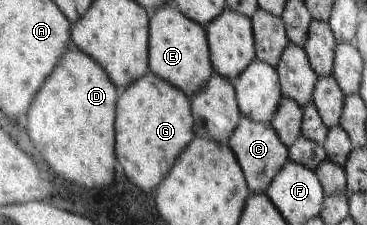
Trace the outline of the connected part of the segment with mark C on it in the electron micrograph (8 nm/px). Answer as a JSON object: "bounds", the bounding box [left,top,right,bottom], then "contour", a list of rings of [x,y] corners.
{"bounds":[228,116,291,194],"contour":[[[242,116],[242,121],[228,144],[242,164],[251,194],[266,192],[282,167],[291,160],[290,149],[283,143],[276,129],[271,124],[258,124],[247,116]]]}

